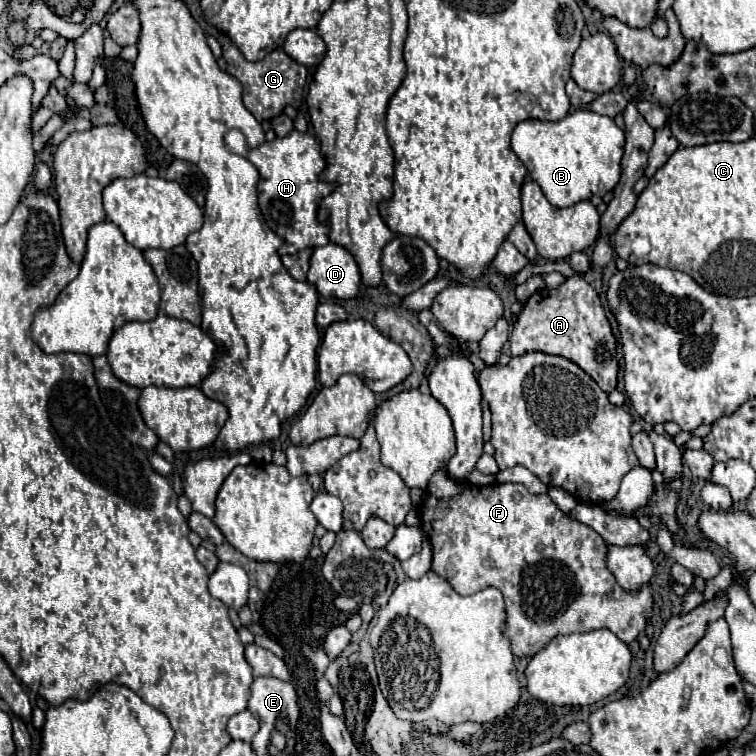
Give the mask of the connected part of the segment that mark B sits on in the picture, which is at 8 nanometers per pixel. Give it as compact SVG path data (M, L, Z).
M576 109L562 117L560 121L542 121L542 119L526 119L520 121L512 131L512 149L526 165L528 175L540 185L546 199L554 207L570 207L578 201L586 201L592 195L604 195L612 191L620 181L620 159L624 155L624 131L614 123L612 117L598 115L590 109Z

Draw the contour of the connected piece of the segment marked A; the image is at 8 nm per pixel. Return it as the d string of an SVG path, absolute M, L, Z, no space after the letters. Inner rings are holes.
M572 275L556 289L536 291L522 307L518 323L510 333L512 355L528 351L544 351L550 355L562 355L582 367L602 391L616 389L618 357L616 339L602 309L598 292L580 275Z

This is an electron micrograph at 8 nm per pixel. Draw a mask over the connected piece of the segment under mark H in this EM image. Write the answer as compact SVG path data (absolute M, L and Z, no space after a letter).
M296 129L284 139L274 139L262 143L258 149L248 149L240 131L230 131L226 135L226 145L230 151L248 157L260 171L258 199L260 211L268 227L284 241L278 249L280 255L298 253L306 247L318 247L328 243L328 225L318 221L318 203L322 197L332 193L336 185L324 183L318 175L324 171L326 159L320 153L320 145L314 135L298 133Z

